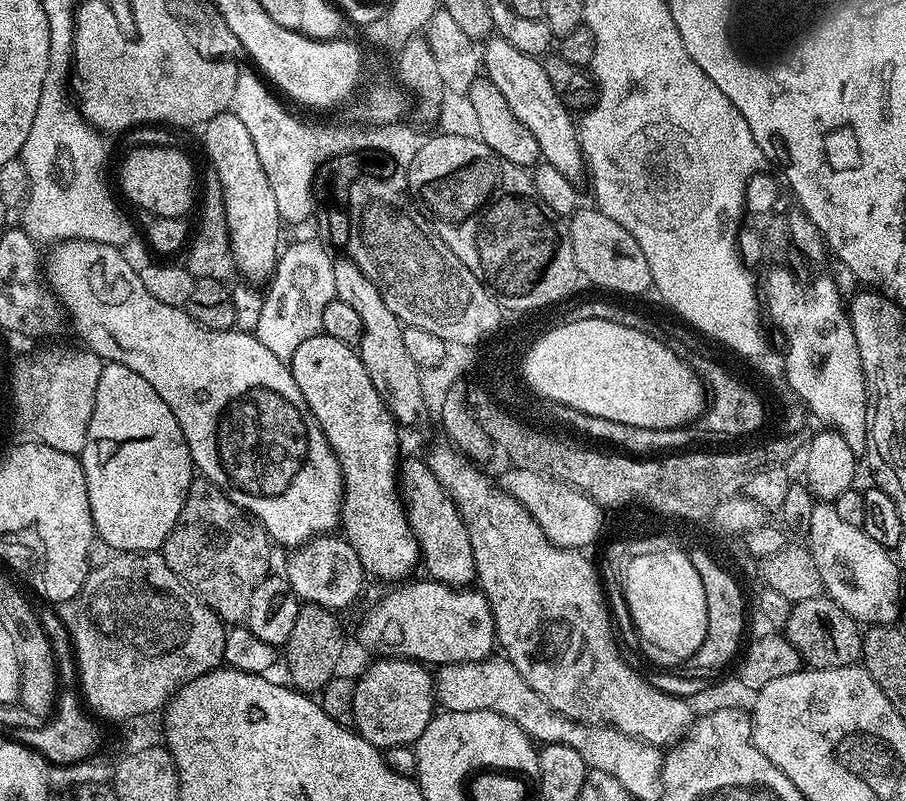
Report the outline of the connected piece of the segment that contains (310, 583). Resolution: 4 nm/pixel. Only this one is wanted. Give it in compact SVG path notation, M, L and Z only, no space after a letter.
M336 534L315 536L299 550L293 551L288 560L286 579L299 601L332 611L341 611L350 605L364 588L366 573L358 554L347 540Z

